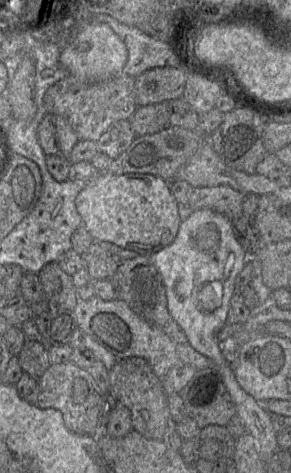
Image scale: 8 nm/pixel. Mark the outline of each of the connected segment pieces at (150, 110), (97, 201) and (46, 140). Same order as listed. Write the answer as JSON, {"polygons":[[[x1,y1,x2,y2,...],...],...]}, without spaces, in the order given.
{"polygons":[[[172,101,138,106,129,119,136,136,144,136,162,131,170,126]],[[100,172,83,185,75,199,81,226,94,241,109,242,139,255,153,255,174,241,182,222,170,182,150,174]],[[47,113,38,127,38,141,46,155,69,158,79,139,65,118]]]}

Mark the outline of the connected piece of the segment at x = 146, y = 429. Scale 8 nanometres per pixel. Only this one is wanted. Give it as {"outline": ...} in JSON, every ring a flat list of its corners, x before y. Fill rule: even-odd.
{"outline":[[130,357,119,360,108,373,111,385,111,392,108,394,130,410,133,430,148,439,163,441,165,433,171,427,168,395,162,380,150,364,141,357]]}

